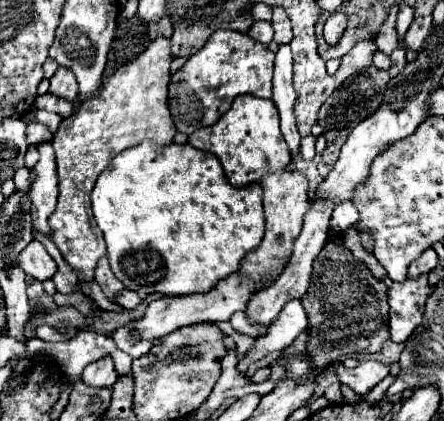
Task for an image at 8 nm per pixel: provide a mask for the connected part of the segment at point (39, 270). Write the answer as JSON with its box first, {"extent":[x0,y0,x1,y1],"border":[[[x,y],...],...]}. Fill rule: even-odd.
{"extent":[17,241,57,281],"border":[[[31,241],[23,251],[19,251],[17,261],[21,271],[39,281],[53,277],[57,271],[57,263],[51,259],[51,255],[45,251],[45,247],[39,241]]]}

